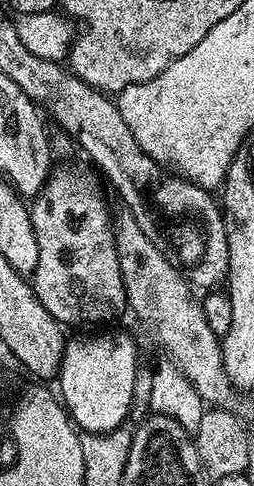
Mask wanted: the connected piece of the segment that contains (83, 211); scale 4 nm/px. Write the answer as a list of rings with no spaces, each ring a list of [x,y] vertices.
[[[55,166],[46,184],[29,204],[32,229],[36,233],[38,256],[32,276],[34,295],[57,323],[78,327],[81,323],[110,323],[127,310],[126,290],[114,240],[114,219],[100,188],[90,175],[74,167]]]

